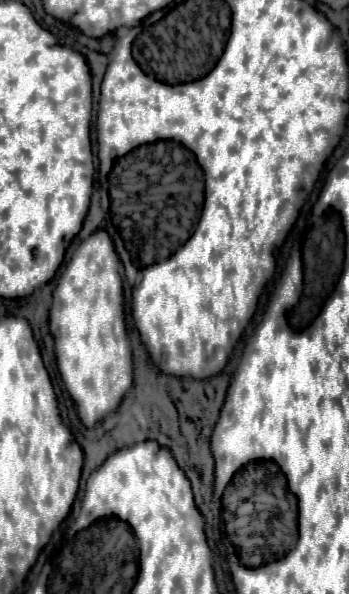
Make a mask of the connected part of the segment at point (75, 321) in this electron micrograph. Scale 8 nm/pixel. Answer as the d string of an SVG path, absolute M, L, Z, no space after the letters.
M106 230L92 232L72 254L54 290L50 332L56 342L56 362L62 380L76 402L82 422L92 428L116 410L132 386L132 346L124 320L124 284L120 260Z

